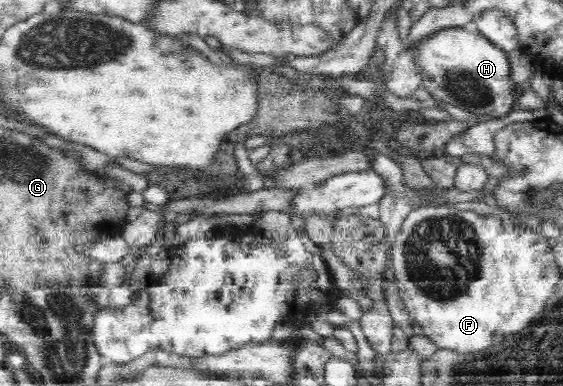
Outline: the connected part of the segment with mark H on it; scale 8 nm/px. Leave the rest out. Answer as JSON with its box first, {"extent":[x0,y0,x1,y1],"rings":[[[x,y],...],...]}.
{"extent":[417,28,520,119],"rings":[[[450,28],[439,34],[419,49],[417,62],[423,69],[423,85],[436,99],[457,105],[468,112],[472,119],[502,119],[516,109],[520,95],[519,87],[512,81],[512,66],[508,53],[498,44],[482,35],[480,31],[466,31],[464,28]]]}

